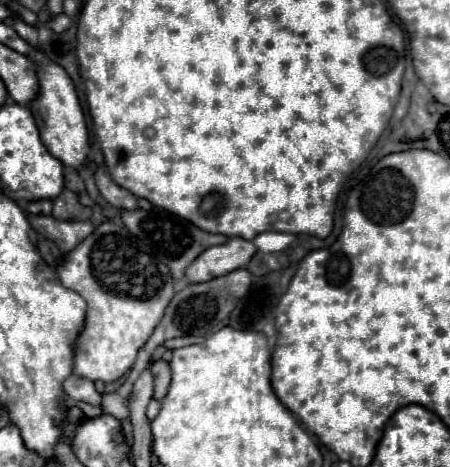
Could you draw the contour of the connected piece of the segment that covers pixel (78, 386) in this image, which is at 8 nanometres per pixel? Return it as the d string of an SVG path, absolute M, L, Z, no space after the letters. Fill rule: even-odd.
M73 374L73 376L69 376L65 380L63 388L65 388L65 394L71 398L71 402L83 400L83 402L87 402L91 406L101 408L101 394L95 390L95 386L93 386L91 380L85 380L85 378Z

